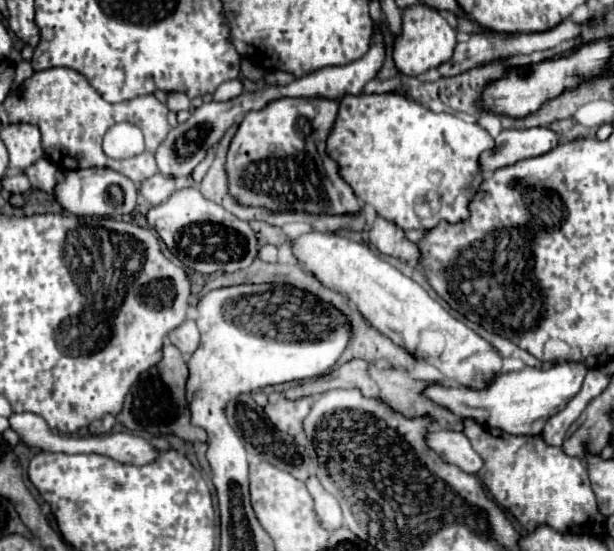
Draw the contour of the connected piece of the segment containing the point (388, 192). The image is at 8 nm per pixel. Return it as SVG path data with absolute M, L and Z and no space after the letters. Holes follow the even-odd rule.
M383 93L383 95L357 95L357 97L343 97L339 105L337 125L329 135L327 149L329 155L341 165L341 177L351 185L353 193L367 205L375 207L377 215L393 221L403 231L407 229L421 229L429 231L437 227L441 221L447 223L461 223L469 219L469 203L479 193L483 181L481 169L481 153L495 147L493 137L479 127L477 123L463 121L451 113L433 113L421 107L411 97L403 97L397 93ZM437 193L439 205L435 215L421 217L417 207L429 205L429 195Z

